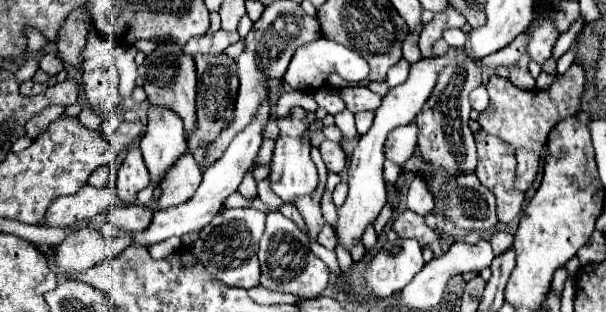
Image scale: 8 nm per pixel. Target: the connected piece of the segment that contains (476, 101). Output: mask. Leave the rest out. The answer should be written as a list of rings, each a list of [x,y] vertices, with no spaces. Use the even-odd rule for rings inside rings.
[[[481,84],[479,88],[475,88],[475,90],[471,92],[471,108],[473,108],[473,110],[477,110],[477,112],[481,112],[481,110],[485,110],[487,102],[489,102],[487,90],[485,90],[485,86]]]

